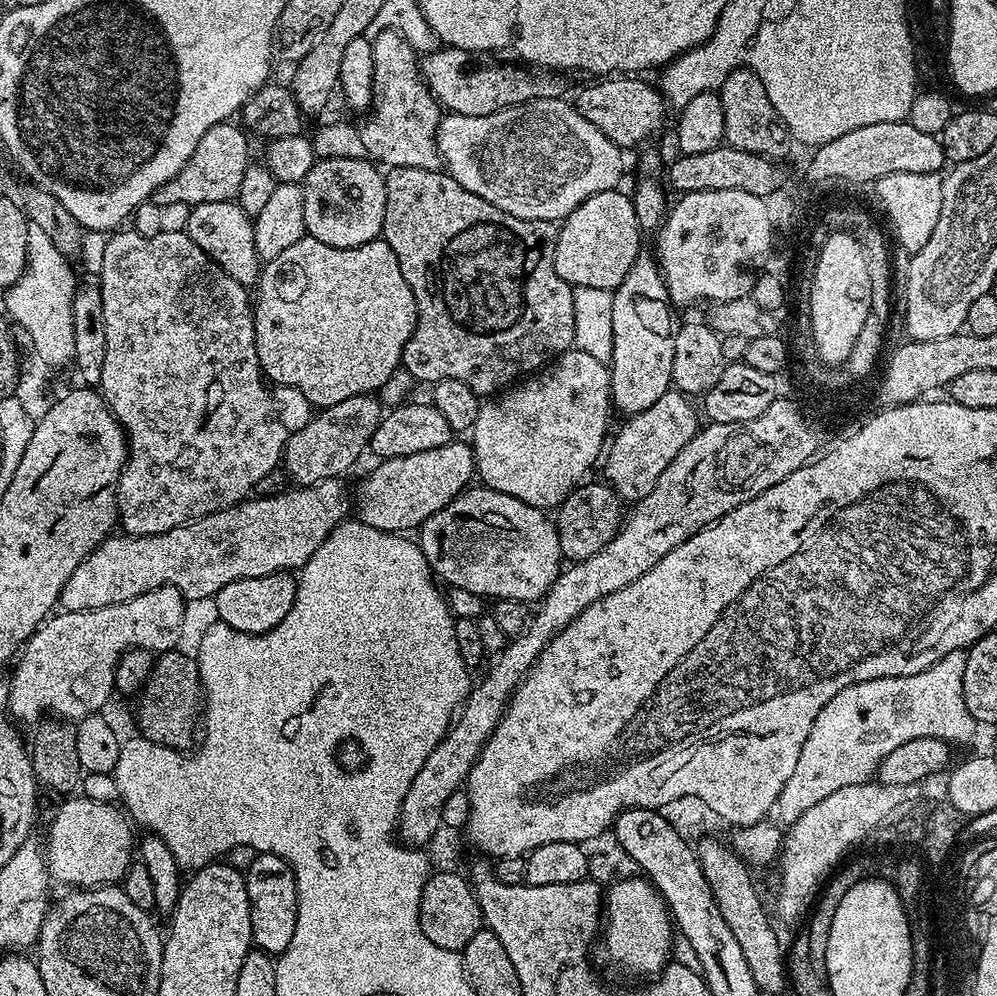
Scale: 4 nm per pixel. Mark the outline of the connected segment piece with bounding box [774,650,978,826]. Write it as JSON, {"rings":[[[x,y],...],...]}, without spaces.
{"rings":[[[967,651],[946,654],[934,666],[909,676],[874,678],[847,684],[814,718],[794,774],[782,786],[774,809],[777,825],[791,826],[822,798],[842,786],[869,783],[879,773],[882,758],[913,738],[938,738],[949,742],[968,740],[978,731],[976,719],[966,710],[962,678],[966,674]]]}

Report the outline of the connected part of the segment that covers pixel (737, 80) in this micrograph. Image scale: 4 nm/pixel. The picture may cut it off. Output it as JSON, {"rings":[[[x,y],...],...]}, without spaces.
{"rings":[[[736,68],[729,72],[718,90],[722,102],[722,118],[724,119],[724,139],[727,147],[738,150],[750,150],[759,156],[768,156],[779,161],[780,156],[794,148],[794,141],[788,128],[782,122],[778,110],[770,103],[766,95],[766,86],[762,86],[762,78],[748,68]]]}

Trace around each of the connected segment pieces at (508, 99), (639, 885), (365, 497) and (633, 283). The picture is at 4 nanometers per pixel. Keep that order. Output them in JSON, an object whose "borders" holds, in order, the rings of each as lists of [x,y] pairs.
{"borders":[[[[449,48],[429,51],[420,60],[420,75],[441,109],[463,116],[481,116],[506,110],[510,106],[531,100],[559,100],[565,95],[569,77],[548,70],[533,70],[528,66],[515,68],[512,64],[488,64],[484,54],[467,48]]],[[[617,879],[607,889],[602,940],[604,936],[604,948],[618,967],[625,968],[636,976],[652,978],[663,973],[665,964],[669,963],[674,943],[674,921],[656,887],[647,879],[639,879]]],[[[453,442],[438,446],[438,450],[381,459],[379,463],[354,492],[354,512],[360,523],[397,534],[411,533],[411,528],[412,531],[419,529],[426,518],[442,510],[473,483],[476,471],[476,456],[468,442]]],[[[641,251],[640,256],[630,266],[630,274],[622,278],[620,285],[612,292],[610,306],[610,330],[612,331],[612,359],[610,375],[612,378],[612,408],[615,411],[631,414],[646,410],[673,387],[672,371],[674,370],[674,338],[678,334],[680,324],[676,320],[677,309],[672,303],[664,276],[656,257],[651,251]]]]}

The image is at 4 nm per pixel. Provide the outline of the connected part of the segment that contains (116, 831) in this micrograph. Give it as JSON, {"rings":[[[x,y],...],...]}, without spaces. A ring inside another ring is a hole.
{"rings":[[[83,794],[76,797],[77,800],[68,798],[63,801],[65,804],[57,810],[48,828],[48,868],[68,886],[115,885],[123,881],[129,864],[134,860],[133,825],[115,803],[88,800]]]}

